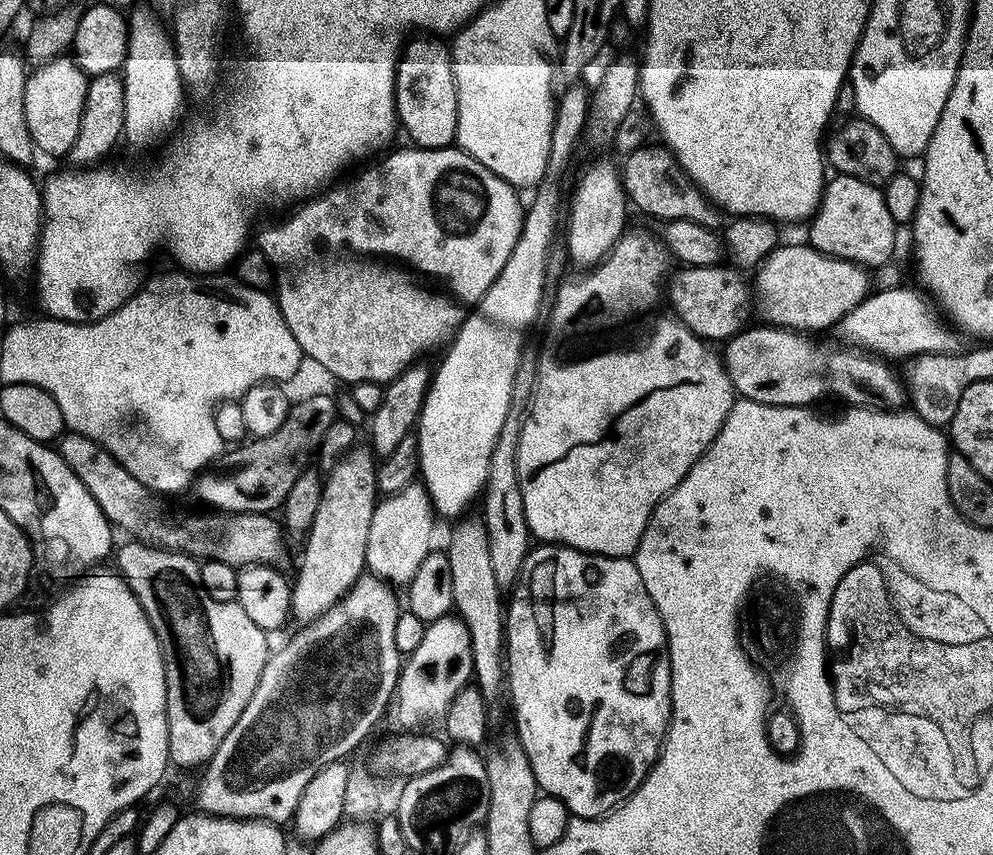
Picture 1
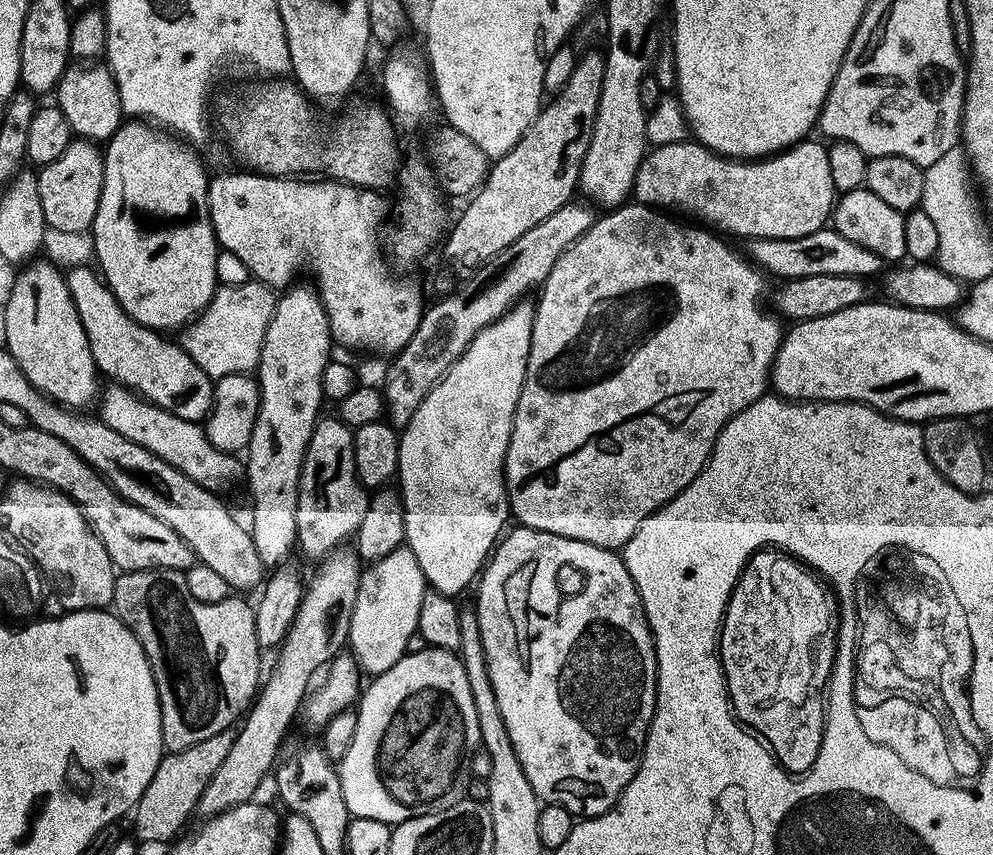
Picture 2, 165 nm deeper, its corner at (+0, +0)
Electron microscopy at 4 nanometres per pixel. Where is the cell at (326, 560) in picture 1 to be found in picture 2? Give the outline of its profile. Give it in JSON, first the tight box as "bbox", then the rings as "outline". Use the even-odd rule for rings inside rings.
{"bbox":[195,546,362,819],"outline":[[[341,546],[331,556],[324,557],[317,568],[320,569],[313,574],[312,581],[307,581],[296,621],[277,651],[278,658],[272,674],[269,678],[267,675],[257,693],[246,714],[246,724],[241,729],[239,727],[225,761],[218,766],[217,773],[202,792],[195,811],[201,819],[211,819],[236,805],[249,803],[255,797],[253,795],[258,786],[279,757],[278,750],[284,736],[301,711],[312,675],[316,671],[319,673],[325,663],[324,651],[329,648],[332,654],[336,654],[343,649],[340,647],[348,644],[352,611],[360,589],[362,560],[351,547]]]}

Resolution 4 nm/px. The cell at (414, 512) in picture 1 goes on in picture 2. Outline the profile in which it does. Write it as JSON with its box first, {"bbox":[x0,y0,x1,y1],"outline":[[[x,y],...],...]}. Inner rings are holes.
{"bbox":[348,546,426,674],"outline":[[[401,546],[382,559],[369,563],[363,569],[360,589],[354,602],[352,621],[348,631],[351,655],[365,673],[379,674],[390,670],[406,654],[406,641],[418,626],[418,610],[422,610],[422,598],[426,581],[418,558]]]}

